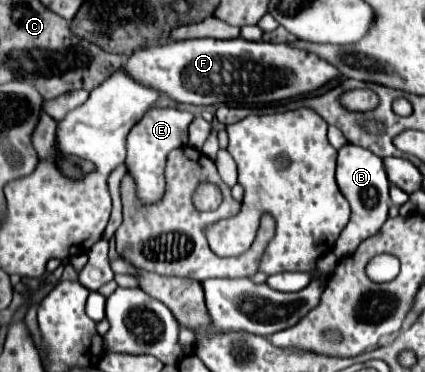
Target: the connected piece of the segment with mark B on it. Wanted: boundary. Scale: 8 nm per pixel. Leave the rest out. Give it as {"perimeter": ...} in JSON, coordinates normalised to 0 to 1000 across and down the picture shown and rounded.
{"perimeter":[[[809,387],[795,403],[795,452],[791,452],[791,489],[800,516],[809,522],[809,532],[819,538],[828,575],[824,575],[824,597],[814,602],[814,613],[805,618],[800,640],[791,645],[786,661],[786,683],[795,694],[814,694],[824,683],[833,683],[833,672],[871,634],[889,629],[894,608],[913,591],[913,559],[918,559],[918,527],[913,527],[913,473],[904,457],[904,435],[899,425],[889,425],[885,414],[875,414],[861,398],[833,392],[833,387]]]}

